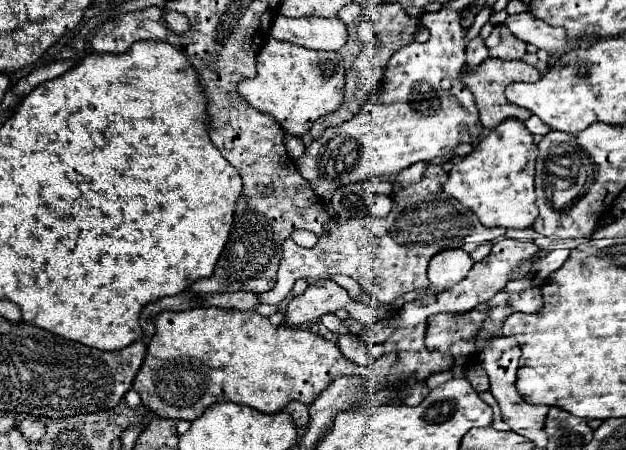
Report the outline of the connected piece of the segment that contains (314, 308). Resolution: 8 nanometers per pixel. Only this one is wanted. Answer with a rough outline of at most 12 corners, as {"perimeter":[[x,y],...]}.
{"perimeter":[[331,279],[311,283],[287,303],[289,327],[345,307],[367,319],[367,307],[349,305],[349,293]]}

